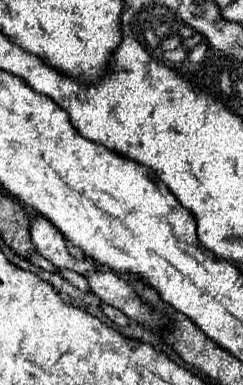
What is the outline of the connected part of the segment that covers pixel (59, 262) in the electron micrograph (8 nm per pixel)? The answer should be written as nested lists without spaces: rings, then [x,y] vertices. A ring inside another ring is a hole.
[[[34,216],[30,220],[30,236],[32,236],[32,244],[36,246],[36,250],[46,260],[50,260],[54,266],[76,270],[78,274],[86,274],[86,272],[96,270],[92,264],[80,262],[80,260],[76,260],[74,256],[68,254],[64,236],[44,216]]]

